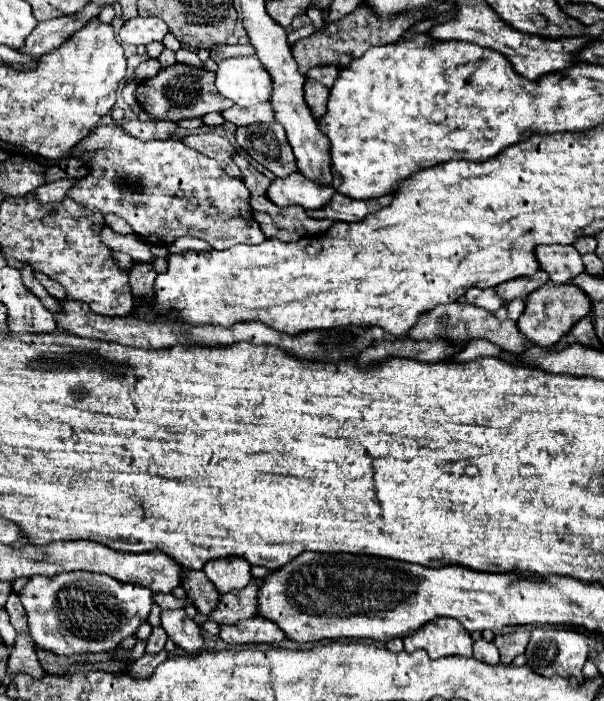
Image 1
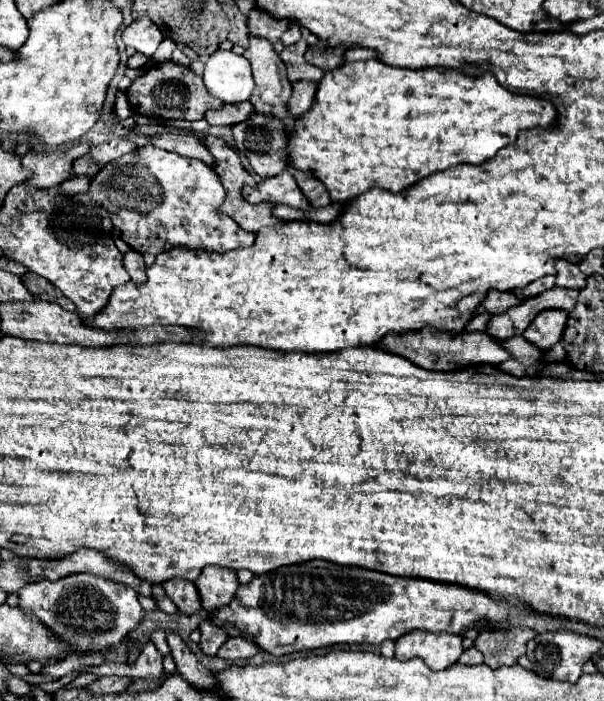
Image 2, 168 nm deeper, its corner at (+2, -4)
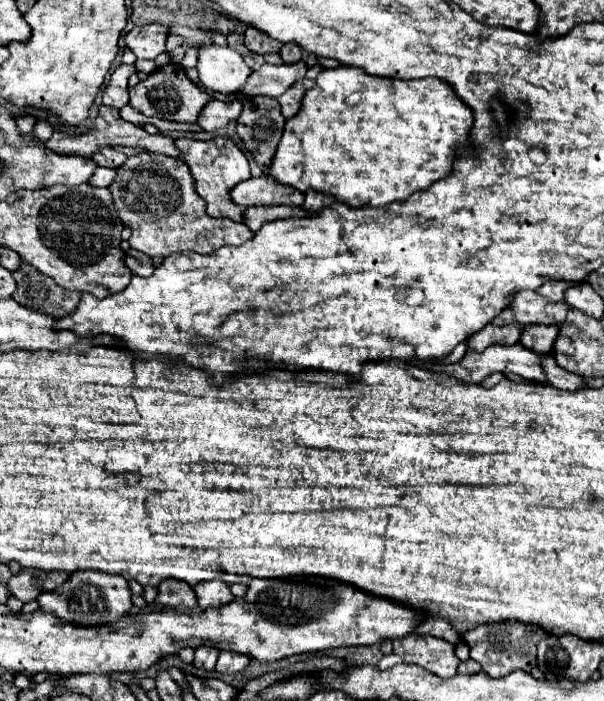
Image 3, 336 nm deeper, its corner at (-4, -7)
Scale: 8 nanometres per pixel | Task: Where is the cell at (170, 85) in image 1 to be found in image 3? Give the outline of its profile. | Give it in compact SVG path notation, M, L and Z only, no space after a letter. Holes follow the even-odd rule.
M165 65L155 69L145 81L139 81L135 87L129 87L129 105L147 117L159 117L167 121L195 123L201 107L213 97L199 89L183 71L181 65Z

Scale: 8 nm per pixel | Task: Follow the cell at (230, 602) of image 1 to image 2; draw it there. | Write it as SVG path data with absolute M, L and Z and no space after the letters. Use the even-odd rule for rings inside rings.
M205 618L201 624L199 624L199 630L201 630L201 642L199 642L199 646L201 646L201 650L205 652L205 654L217 654L217 650L227 642L227 632L221 628L221 626L217 626L213 620L209 620L209 618Z

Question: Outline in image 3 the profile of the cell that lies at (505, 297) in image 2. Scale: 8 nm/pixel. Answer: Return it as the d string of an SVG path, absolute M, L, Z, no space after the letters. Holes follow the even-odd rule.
M519 291L511 309L521 325L559 325L571 305L565 301L549 301L537 291Z

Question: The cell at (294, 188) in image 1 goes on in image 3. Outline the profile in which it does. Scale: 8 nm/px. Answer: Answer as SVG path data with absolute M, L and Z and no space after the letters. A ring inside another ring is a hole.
M267 175L259 179L247 179L231 189L231 201L241 207L251 205L291 205L289 197L293 193L293 187L283 187L275 183L273 179L267 179Z

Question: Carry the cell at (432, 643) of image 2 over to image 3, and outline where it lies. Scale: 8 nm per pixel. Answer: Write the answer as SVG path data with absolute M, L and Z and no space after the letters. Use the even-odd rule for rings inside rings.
M407 635L393 641L393 653L385 655L377 669L385 671L399 663L415 663L439 677L453 677L457 673L459 659L453 653L453 643L431 635Z

